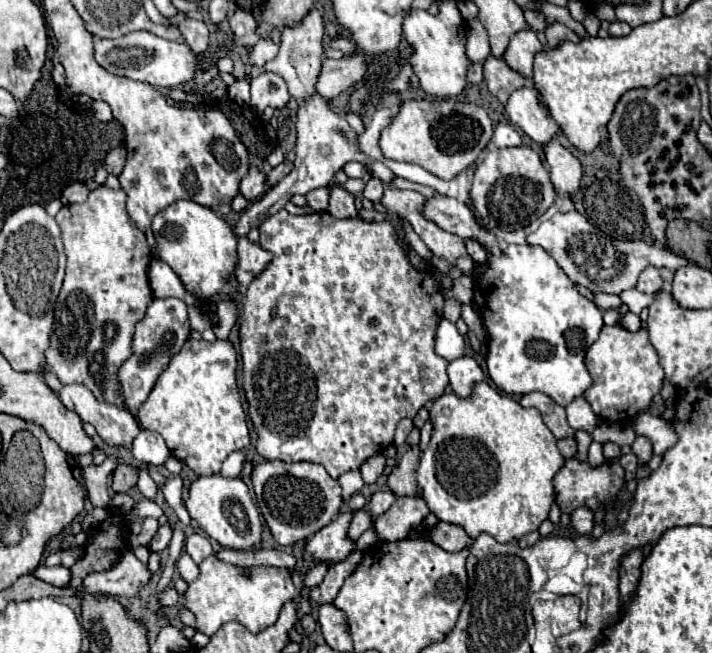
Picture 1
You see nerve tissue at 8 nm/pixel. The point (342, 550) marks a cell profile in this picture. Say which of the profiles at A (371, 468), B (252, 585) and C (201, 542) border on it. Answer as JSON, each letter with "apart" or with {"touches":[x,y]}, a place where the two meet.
{"A":"apart","B":"apart","C":"apart"}

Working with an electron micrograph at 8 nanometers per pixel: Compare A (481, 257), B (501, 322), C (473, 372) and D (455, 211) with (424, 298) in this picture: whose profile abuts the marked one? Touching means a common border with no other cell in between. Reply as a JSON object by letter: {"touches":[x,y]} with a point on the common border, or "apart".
{"A":{"touches":[466,247]},"B":"apart","C":{"touches":[447,375]},"D":{"touches":[438,224]}}

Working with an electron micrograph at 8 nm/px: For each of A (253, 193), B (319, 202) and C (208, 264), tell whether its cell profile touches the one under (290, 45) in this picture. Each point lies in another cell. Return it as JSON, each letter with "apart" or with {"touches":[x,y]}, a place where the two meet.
{"A":{"touches":[261,197]},"B":{"touches":[314,190]},"C":{"touches":[233,232]}}

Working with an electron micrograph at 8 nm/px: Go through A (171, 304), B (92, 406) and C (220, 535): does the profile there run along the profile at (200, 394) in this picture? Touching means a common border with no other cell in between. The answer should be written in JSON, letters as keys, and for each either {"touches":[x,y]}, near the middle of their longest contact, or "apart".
{"A":{"touches":[161,372]},"B":{"touches":[137,421]},"C":{"touches":[209,474]}}

